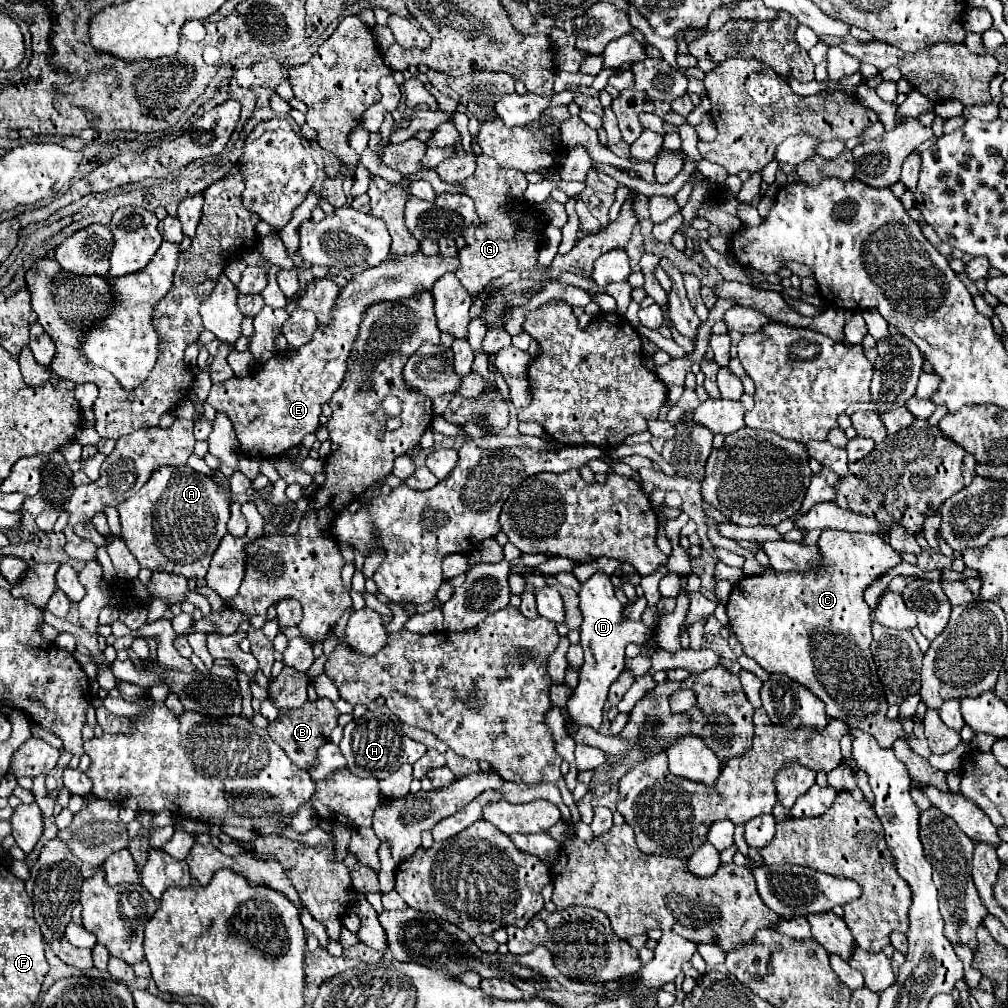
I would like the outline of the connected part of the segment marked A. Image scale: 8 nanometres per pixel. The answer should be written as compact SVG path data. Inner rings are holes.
M189 466L159 468L159 472L153 472L151 480L135 496L131 496L131 500L119 504L117 510L121 516L123 540L141 568L155 572L175 572L185 578L205 578L207 564L211 562L221 538L227 534L227 520L231 516L227 496L217 490L217 484L203 474L193 472Z

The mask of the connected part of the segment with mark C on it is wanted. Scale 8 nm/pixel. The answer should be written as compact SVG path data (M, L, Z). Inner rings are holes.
M821 532L817 542L821 560L807 572L777 574L765 570L765 574L745 576L733 584L727 616L729 626L743 652L753 658L761 668L771 672L785 672L791 680L809 688L827 706L827 716L843 720L849 728L861 728L877 738L879 746L891 748L903 732L901 722L887 720L887 700L883 696L883 684L879 684L877 668L871 656L871 610L863 600L865 588L883 576L889 568L901 562L901 554L895 552L881 536L865 532Z

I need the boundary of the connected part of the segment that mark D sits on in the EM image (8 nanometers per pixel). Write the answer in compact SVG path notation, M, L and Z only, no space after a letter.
M595 572L587 582L581 584L581 612L583 612L583 624L581 624L581 648L585 652L585 662L581 666L581 678L575 688L575 694L567 702L569 720L573 728L591 726L599 730L603 720L603 704L607 700L609 686L619 678L619 674L625 668L625 646L629 642L633 644L645 644L653 636L653 632L639 620L629 620L623 614L623 604L615 598L613 584L607 574Z

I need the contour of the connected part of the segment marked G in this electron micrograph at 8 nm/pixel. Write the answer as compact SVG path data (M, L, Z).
M481 154L477 158L475 174L459 186L463 186L465 194L473 198L477 206L477 214L481 216L481 226L465 230L463 238L467 240L467 246L459 250L461 268L455 274L467 292L477 296L489 280L503 276L509 270L517 270L521 274L547 272L547 268L537 266L537 256L539 256L537 228L539 226L535 224L531 214L523 214L521 210L517 210L517 206L523 204L523 192L527 188L527 178L523 172L499 168L499 164L491 160L491 156Z

